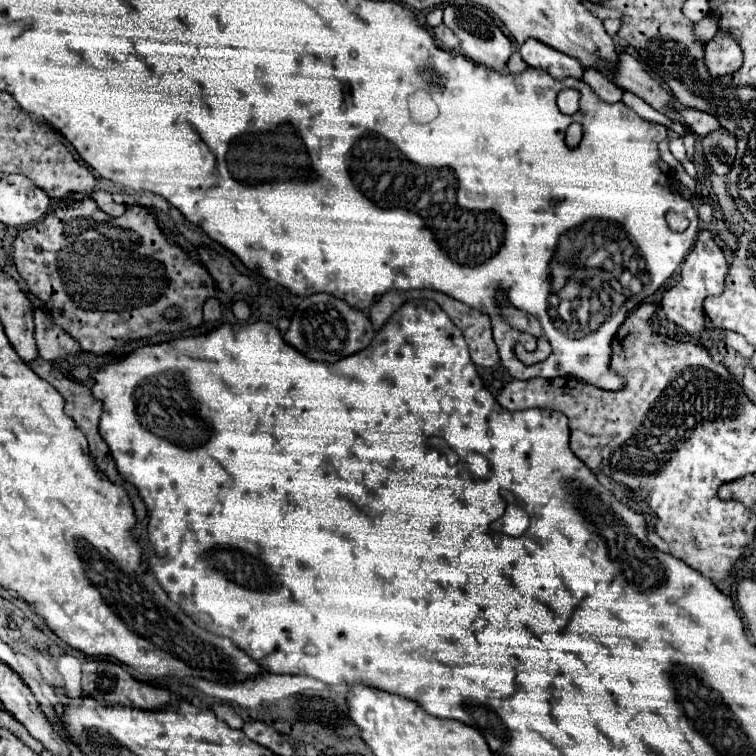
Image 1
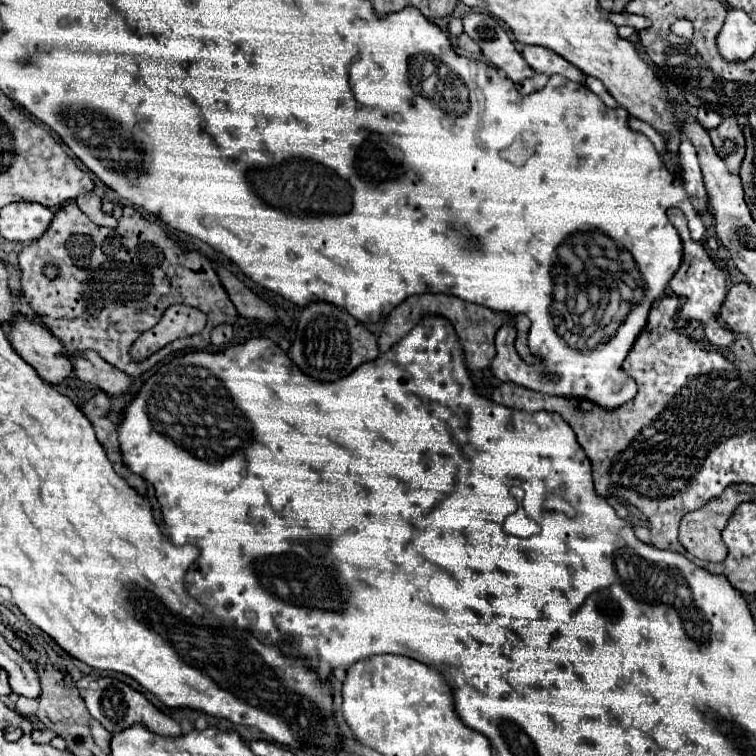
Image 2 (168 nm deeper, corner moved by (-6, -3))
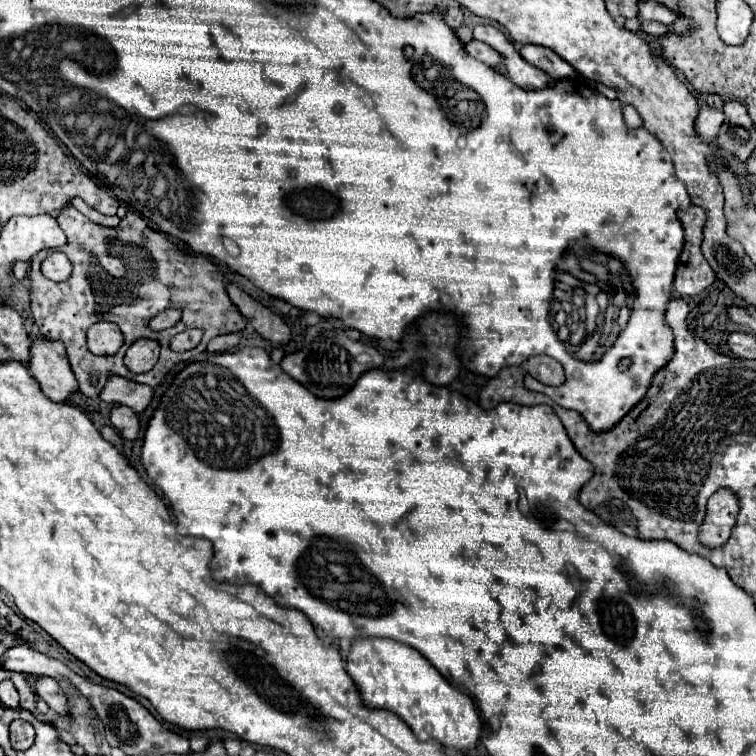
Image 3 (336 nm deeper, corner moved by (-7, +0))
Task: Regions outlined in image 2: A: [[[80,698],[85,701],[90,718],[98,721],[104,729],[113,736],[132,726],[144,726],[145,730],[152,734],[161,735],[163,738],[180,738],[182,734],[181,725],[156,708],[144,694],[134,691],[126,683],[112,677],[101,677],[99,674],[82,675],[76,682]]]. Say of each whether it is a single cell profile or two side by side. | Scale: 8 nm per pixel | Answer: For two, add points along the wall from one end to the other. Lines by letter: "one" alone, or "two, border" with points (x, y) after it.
A: one

